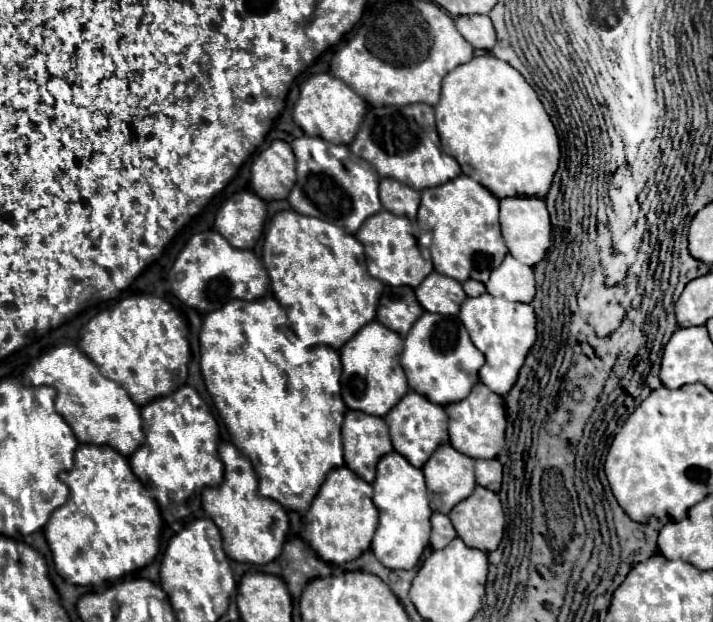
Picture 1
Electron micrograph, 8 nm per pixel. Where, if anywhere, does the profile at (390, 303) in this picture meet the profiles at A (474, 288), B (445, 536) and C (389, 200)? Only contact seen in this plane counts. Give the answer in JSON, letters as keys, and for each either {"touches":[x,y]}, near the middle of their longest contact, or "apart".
{"A":"apart","B":"apart","C":"apart"}

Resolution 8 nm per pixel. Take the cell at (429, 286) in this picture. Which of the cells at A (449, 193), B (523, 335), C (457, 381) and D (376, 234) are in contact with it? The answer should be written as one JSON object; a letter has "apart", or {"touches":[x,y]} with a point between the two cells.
{"A":{"touches":[447,275]},"B":{"touches":[460,305]},"C":{"touches":[440,313]},"D":{"touches":[424,279]}}

